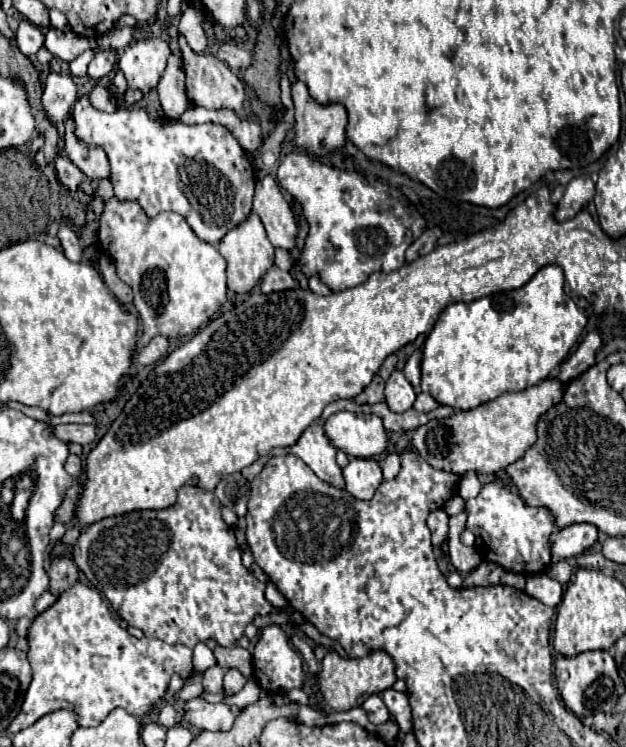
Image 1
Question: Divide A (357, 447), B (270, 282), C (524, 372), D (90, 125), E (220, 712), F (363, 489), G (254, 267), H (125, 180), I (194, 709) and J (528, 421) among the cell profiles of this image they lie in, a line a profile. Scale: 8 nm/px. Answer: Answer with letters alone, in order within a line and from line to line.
A
B
C
D H
E I
F
G
J

